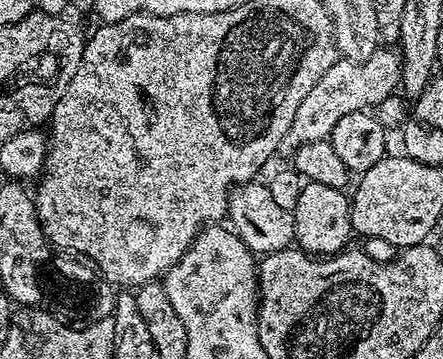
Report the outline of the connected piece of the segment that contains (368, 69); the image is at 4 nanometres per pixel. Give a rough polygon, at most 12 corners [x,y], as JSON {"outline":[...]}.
{"outline":[[402,55],[336,60],[297,108],[282,147],[328,139],[345,114],[396,95]]}

